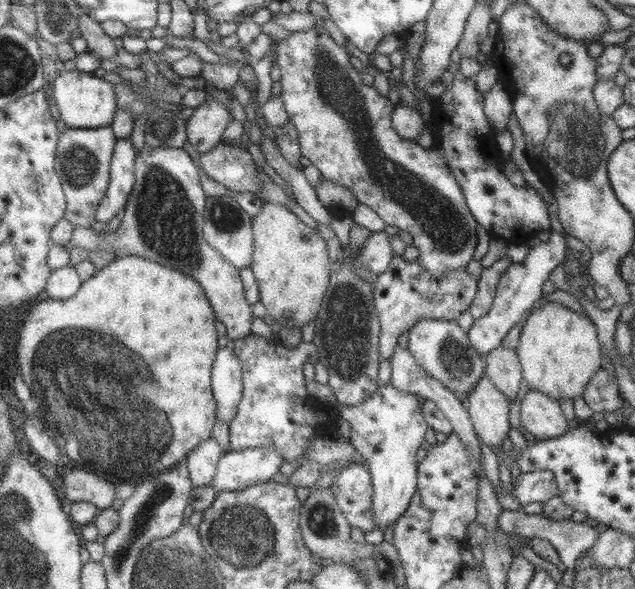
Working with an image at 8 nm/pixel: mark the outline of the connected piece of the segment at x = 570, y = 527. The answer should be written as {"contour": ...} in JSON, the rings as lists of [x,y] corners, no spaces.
{"contour":[[[502,509],[496,517],[496,528],[509,535],[518,537],[540,538],[548,541],[553,547],[561,568],[572,568],[578,557],[582,556],[598,540],[600,527],[586,525],[585,522],[574,522],[571,519],[550,520],[540,514],[526,514],[521,510],[511,511]]]}

